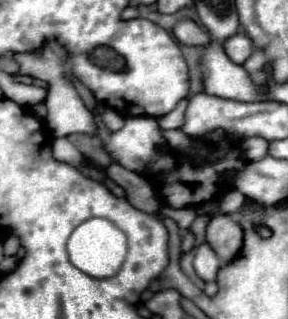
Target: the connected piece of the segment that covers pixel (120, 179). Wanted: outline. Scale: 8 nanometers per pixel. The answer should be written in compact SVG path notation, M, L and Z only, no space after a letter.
M113 162L113 164L105 170L105 174L107 174L115 184L119 184L119 186L127 192L127 200L129 200L135 208L139 208L139 210L143 210L143 212L151 212L151 214L159 212L161 202L159 202L159 198L157 198L157 190L155 190L155 186L153 186L145 176L135 174L135 172L131 172L131 170L119 166L117 162Z

